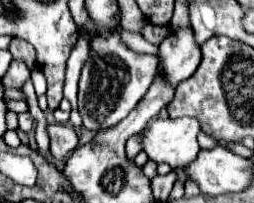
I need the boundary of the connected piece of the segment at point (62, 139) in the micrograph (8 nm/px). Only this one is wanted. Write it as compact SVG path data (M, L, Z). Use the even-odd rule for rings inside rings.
M48 125L46 127L48 137L50 137L50 153L56 159L62 159L66 153L74 151L74 147L78 147L78 137L74 133L74 129L70 125Z

